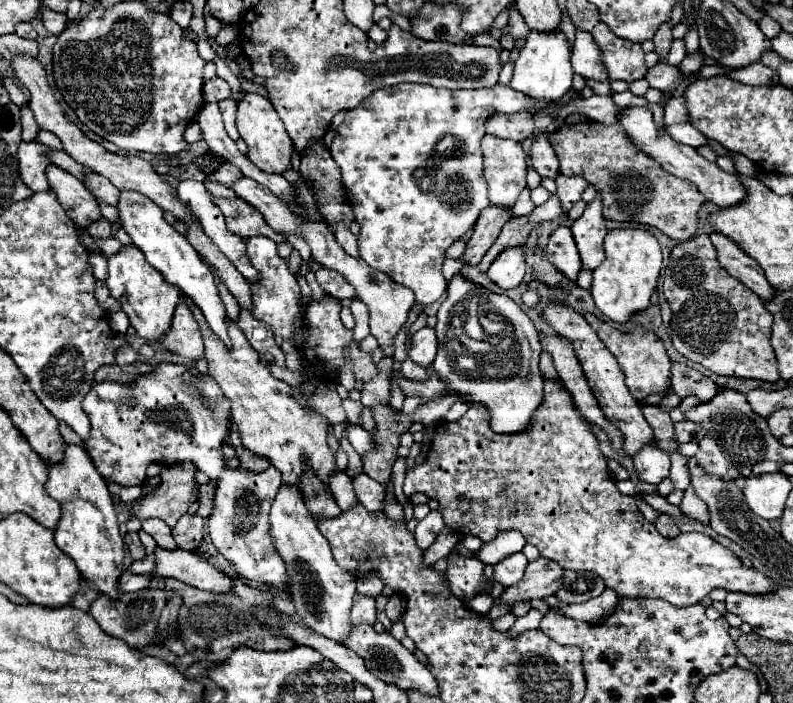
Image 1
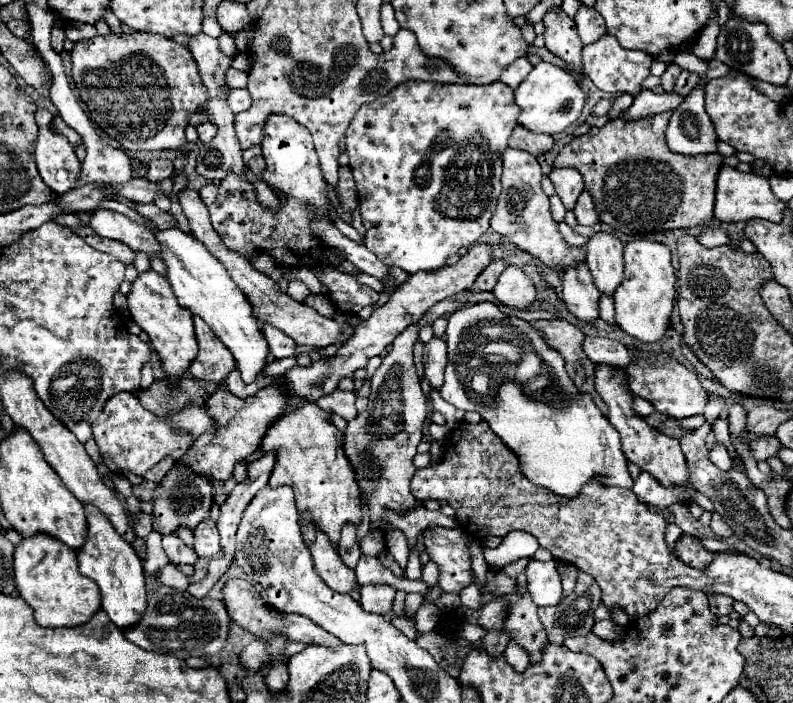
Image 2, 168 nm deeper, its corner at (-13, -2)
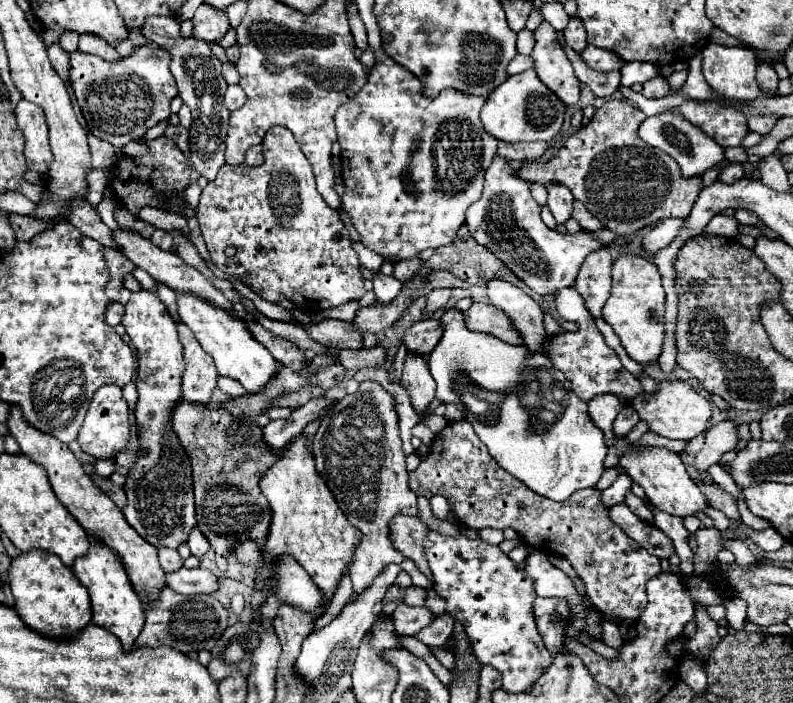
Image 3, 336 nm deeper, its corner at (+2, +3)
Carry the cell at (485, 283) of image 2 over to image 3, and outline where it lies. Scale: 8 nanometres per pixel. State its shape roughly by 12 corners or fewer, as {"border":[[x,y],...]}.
{"border":[[433,289],[427,293],[423,319],[433,313],[451,297],[451,289]]}

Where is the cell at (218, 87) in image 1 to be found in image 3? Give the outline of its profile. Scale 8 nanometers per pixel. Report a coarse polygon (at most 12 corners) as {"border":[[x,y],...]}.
{"border":[[229,85],[223,103],[229,111],[237,111],[247,95],[239,85]]}

